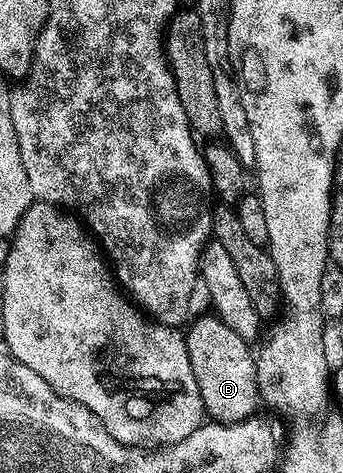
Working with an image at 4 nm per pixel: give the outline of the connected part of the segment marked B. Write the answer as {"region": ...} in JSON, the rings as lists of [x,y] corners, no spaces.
{"region":[[[216,315],[196,317],[199,318],[186,326],[185,336],[189,363],[201,391],[206,416],[213,421],[243,421],[246,417],[256,416],[258,409],[255,408],[260,408],[261,398],[255,366],[256,354],[250,349],[252,346],[227,326],[222,318]]]}

